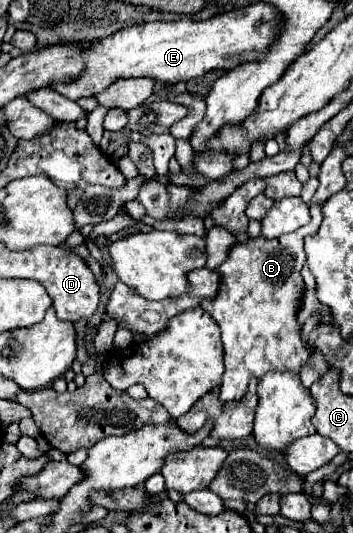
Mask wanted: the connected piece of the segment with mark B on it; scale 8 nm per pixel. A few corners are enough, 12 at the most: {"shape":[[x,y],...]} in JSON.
{"shape":[[304,237],[234,243],[202,299],[222,329],[220,399],[308,361]]}

